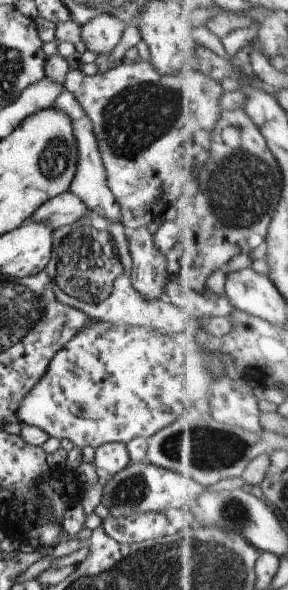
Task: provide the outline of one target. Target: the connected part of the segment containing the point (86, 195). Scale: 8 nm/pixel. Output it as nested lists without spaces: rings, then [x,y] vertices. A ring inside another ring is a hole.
[[[67,89],[59,94],[52,108],[63,112],[70,119],[72,130],[74,131],[78,162],[76,165],[76,174],[69,190],[77,197],[80,197],[93,213],[101,215],[108,222],[123,224],[120,205],[115,201],[111,190],[106,184],[106,169],[102,164],[98,145],[93,135],[93,126],[88,115],[83,113],[75,96]]]

